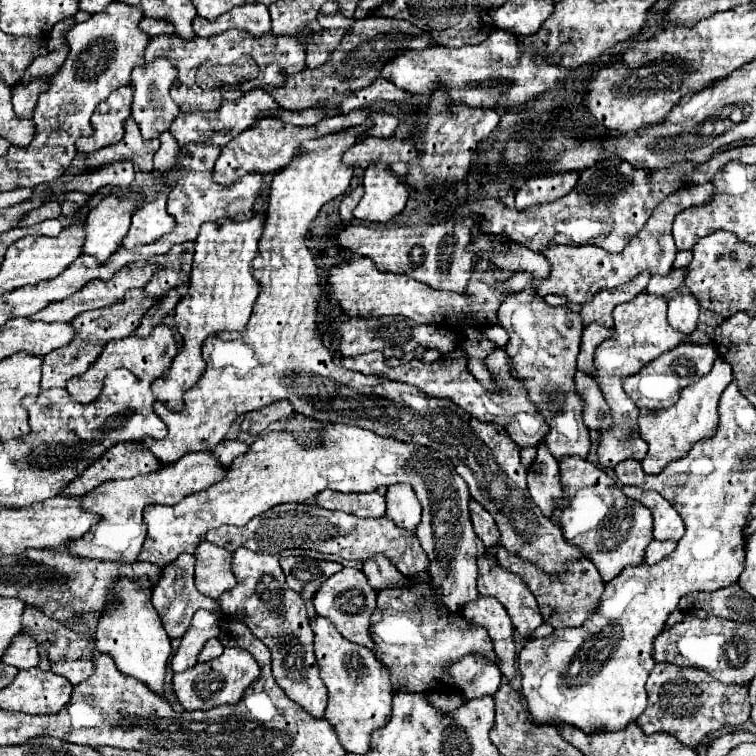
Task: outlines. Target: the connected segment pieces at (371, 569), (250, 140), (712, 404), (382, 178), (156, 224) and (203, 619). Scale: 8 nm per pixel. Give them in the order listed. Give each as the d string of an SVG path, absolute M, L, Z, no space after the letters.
M375 556L375 560L369 560L367 564L363 564L363 572L369 580L369 586L373 590L385 590L385 588L393 588L393 586L407 586L409 582L405 580L403 574L399 574L395 570L395 566L383 558L383 556Z
M271 116L263 118L255 128L243 130L227 146L223 146L221 156L215 164L217 168L213 170L213 182L221 184L221 186L231 186L233 182L237 182L239 178L243 178L245 174L251 174L251 172L257 172L257 174L277 172L295 158L295 152L297 152L301 140L319 138L319 136L323 136L321 134L321 122L319 122L319 128L317 126L299 128L299 126L291 126L291 124L285 124L281 120L275 120Z
M717 360L713 370L707 376L703 376L695 384L681 390L677 404L665 408L665 410L649 410L649 408L639 410L639 434L649 444L647 456L641 462L645 474L663 472L663 468L669 462L687 456L687 452L691 450L691 446L695 442L715 436L717 420L719 420L719 414L717 414L719 398L721 398L723 390L731 384L731 380L733 380L731 366L725 364L725 360Z
M371 162L365 170L365 194L355 208L355 218L367 222L387 222L397 216L409 198L409 186L389 168Z
M167 188L155 198L155 200L147 200L131 218L131 228L127 232L127 236L123 238L123 246L125 248L135 248L147 242L157 240L159 236L171 232L175 228L175 220L171 220L171 216L167 214Z
M197 611L191 624L181 638L181 646L171 660L173 672L183 672L197 664L197 656L203 650L205 642L217 638L221 632L220 615L211 611Z

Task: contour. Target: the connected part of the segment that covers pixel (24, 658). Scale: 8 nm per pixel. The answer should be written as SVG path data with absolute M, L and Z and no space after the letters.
M17 634L13 638L13 642L9 644L7 652L3 654L1 662L15 666L19 670L35 668L39 662L39 652L37 652L35 640L31 640L31 636L27 636L27 634Z

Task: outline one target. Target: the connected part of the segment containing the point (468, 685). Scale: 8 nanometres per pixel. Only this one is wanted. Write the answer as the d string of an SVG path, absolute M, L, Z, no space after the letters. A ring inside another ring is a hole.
M469 654L457 662L451 662L445 666L445 670L449 676L453 676L455 686L467 698L493 696L503 680L499 666L479 654Z

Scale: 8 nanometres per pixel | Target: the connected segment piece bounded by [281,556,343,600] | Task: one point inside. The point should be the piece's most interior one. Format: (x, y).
(304, 575)

